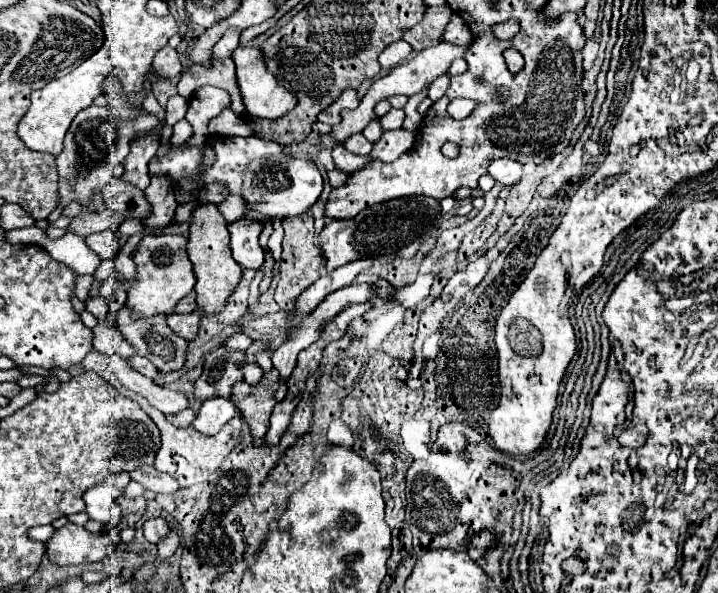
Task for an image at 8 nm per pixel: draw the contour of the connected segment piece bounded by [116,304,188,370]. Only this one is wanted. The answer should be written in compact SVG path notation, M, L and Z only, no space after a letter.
M124 304L116 312L116 324L118 324L118 330L124 336L124 340L128 344L132 344L136 354L146 356L158 370L180 370L184 366L188 342L170 330L170 326L166 324L166 316L152 316L150 320L138 320L138 318L134 318L132 308L128 304Z

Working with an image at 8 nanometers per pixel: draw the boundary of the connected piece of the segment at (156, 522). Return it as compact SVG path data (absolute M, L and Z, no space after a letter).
M148 518L144 520L144 536L148 542L156 544L158 540L162 540L168 534L168 522L164 518Z

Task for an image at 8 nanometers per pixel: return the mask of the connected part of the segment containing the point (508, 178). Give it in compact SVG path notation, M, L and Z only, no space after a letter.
M494 160L488 168L488 174L504 186L512 186L522 178L522 164L514 160Z

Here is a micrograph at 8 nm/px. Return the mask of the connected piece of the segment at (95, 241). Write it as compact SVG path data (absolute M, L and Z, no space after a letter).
M104 230L104 232L96 232L90 234L86 238L86 244L102 258L102 260L112 260L118 256L118 240L116 234L112 230Z

